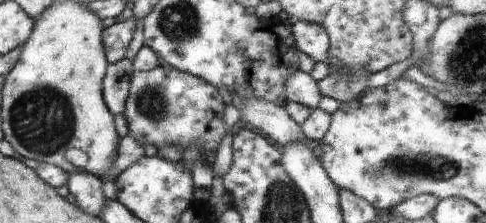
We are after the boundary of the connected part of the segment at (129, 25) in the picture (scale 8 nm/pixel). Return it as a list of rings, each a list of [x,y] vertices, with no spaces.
[[[133,18],[104,28],[102,42],[109,64],[117,63],[125,58],[127,47],[131,43],[135,29],[135,19]]]

